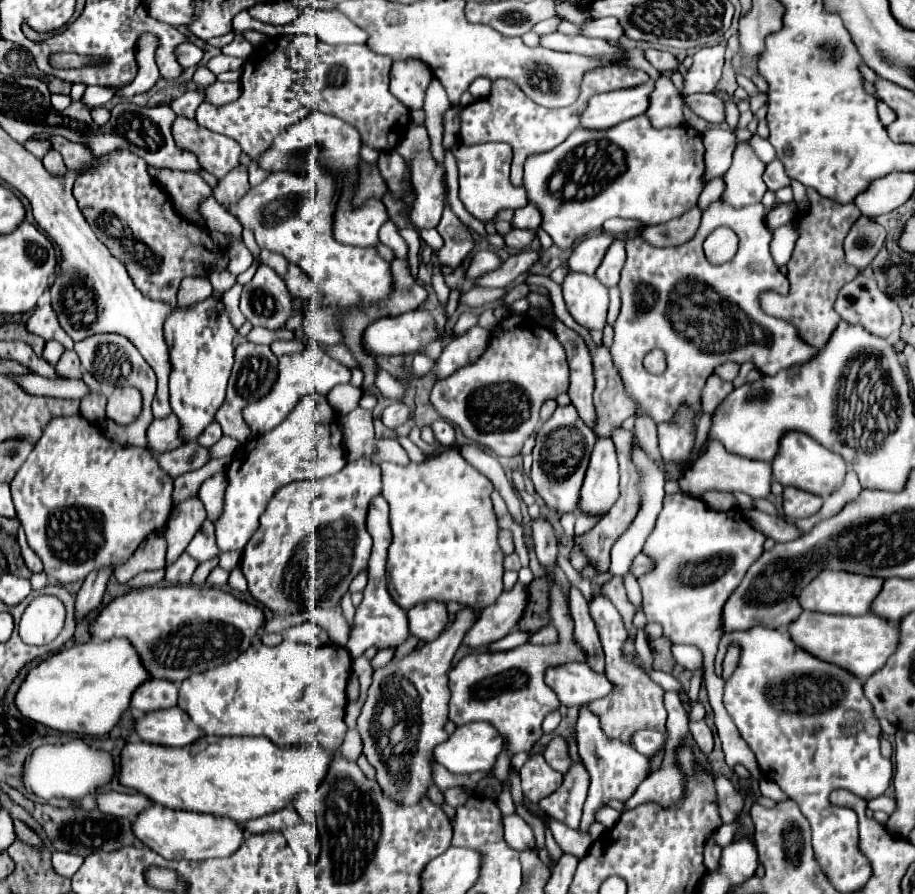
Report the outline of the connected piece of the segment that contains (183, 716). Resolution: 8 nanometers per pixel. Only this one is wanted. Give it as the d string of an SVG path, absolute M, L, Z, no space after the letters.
M180 708L144 714L136 720L136 732L142 740L160 746L188 746L204 736L204 732L194 726L190 716Z

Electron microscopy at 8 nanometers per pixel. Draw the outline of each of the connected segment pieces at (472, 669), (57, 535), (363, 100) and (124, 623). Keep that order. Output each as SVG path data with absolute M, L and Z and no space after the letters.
M548 576L548 580L550 580L550 618L552 618L552 624L556 626L556 630L560 632L560 644L552 644L552 646L532 646L532 644L522 644L522 646L518 646L518 648L514 648L514 650L508 650L508 652L478 652L478 654L468 654L468 656L464 656L464 658L450 670L450 692L452 692L452 696L450 696L450 716L448 716L448 718L450 718L456 726L468 724L468 722L472 722L472 720L474 720L474 722L476 722L476 720L490 722L490 724L492 724L504 738L508 738L512 754L516 754L516 752L520 752L520 750L530 750L530 748L540 740L540 736L542 736L542 722L544 722L546 714L550 714L550 712L554 712L554 710L560 708L560 706L558 706L556 694L544 684L544 672L546 672L546 668L548 668L548 666L554 666L554 664L560 664L560 662L570 662L570 660L586 662L584 650L574 642L574 634L572 634L572 632L574 632L574 622L572 622L572 618L570 618L570 610L568 610L568 606L566 606L566 600L564 600L560 588L552 582L550 576Z
M76 414L52 418L44 426L34 450L12 478L10 490L28 546L44 562L44 572L60 584L74 584L100 568L122 566L154 530L162 530L172 508L174 486L146 448L120 446L108 440L100 426Z
M298 18L284 26L263 24L263 27L268 42L258 46L242 68L242 96L226 106L212 106L202 102L196 110L196 121L200 126L236 140L250 160L262 156L272 146L280 130L306 118L312 110L334 114L356 126L362 134L362 142L376 150L392 150L402 140L404 127L410 120L409 110L388 90L388 74L392 66L392 60L388 56L374 54L368 46L330 46L318 42L314 34L306 30L300 32Z
M152 586L112 600L92 622L94 638L128 638L152 678L182 682L190 674L222 666L246 652L264 626L264 610L230 592L206 586Z

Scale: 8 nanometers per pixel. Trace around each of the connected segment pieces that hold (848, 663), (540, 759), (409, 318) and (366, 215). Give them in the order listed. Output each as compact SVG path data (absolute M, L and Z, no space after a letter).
M804 610L800 618L790 626L790 636L800 648L808 650L820 660L846 668L862 682L866 682L866 678L870 678L874 670L880 670L886 664L886 658L890 658L890 654L894 654L894 650L898 648L898 626L876 614L830 616Z
M542 754L530 756L526 764L520 768L520 776L524 798L532 804L538 804L542 798L550 796L562 784L562 774L550 768Z
M412 310L400 316L374 320L364 330L364 344L374 354L414 354L438 338L436 320L428 310Z
M342 194L338 198L338 210L334 220L334 238L342 244L358 248L378 246L378 230L386 220L386 206L376 198L368 200L362 208L352 208L350 194Z

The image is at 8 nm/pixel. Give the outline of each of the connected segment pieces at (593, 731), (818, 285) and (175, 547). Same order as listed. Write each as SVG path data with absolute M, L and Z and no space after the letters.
M580 706L578 720L576 720L576 742L578 742L580 758L590 772L590 790L588 790L588 798L586 798L584 814L582 814L582 822L580 822L580 830L588 830L588 826L594 822L594 812L598 808L606 806L606 802L610 798L626 802L630 798L630 794L634 794L634 790L646 778L648 758L638 754L634 748L630 748L622 742L610 742L610 738L606 740L604 730L598 722L598 716L594 716L594 712L588 710L588 706Z
M808 190L810 198L810 212L808 216L798 218L800 238L796 242L792 260L788 262L788 280L790 280L790 294L786 298L774 300L768 304L766 312L778 318L792 322L798 328L798 334L816 348L824 348L830 340L830 334L836 330L840 318L834 312L834 300L838 290L858 276L854 266L848 266L844 260L842 242L850 230L850 226L862 216L856 204L838 204L834 200L822 198L816 190Z
M198 498L184 500L174 508L166 524L166 566L176 562L176 558L186 550L204 520L206 510Z

